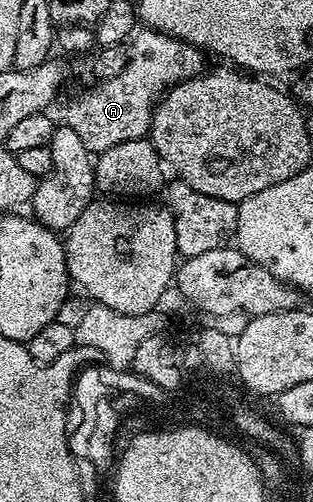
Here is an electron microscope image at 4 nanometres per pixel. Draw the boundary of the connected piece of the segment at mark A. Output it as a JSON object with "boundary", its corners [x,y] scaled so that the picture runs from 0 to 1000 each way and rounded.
{"boundary":[[[473,52],[422,74],[409,100],[412,122],[387,149],[300,165],[300,175],[208,215],[201,247],[252,267],[284,305],[319,307],[380,283],[466,277],[502,201],[562,167],[645,149],[661,135],[645,98]]]}

